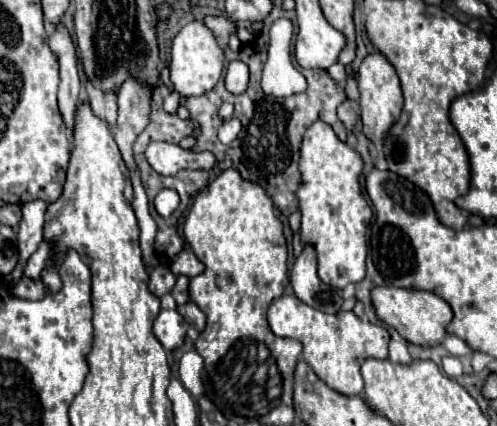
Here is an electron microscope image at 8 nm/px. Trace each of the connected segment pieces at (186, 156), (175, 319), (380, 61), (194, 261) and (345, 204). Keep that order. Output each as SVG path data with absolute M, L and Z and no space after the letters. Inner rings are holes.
M151 143L145 151L149 165L161 175L175 175L181 169L205 169L209 171L215 163L211 151L193 153L171 143Z
M167 309L167 311L161 311L159 317L155 319L153 323L153 333L155 337L159 339L159 343L173 351L177 349L179 345L183 345L185 341L185 333L189 329L189 323L181 317L181 313L177 309Z
M379 51L367 55L361 61L359 67L359 105L361 105L361 121L363 121L363 133L373 141L373 143L383 143L385 133L391 129L391 125L399 119L401 109L403 109L403 95L401 95L401 83L397 77L397 71L393 69L393 65L387 61L385 55L381 55Z
M183 249L171 263L171 271L175 275L185 275L189 279L203 273L203 269L205 269L205 265L195 257L195 253L191 253L187 249Z
M315 121L301 145L301 159L299 159L299 171L301 171L301 185L297 189L299 197L299 209L303 213L301 219L301 241L307 241L315 245L317 259L319 259L319 277L323 283L335 287L335 289L345 289L349 283L359 283L366 275L367 258L367 225L365 221L371 221L373 211L365 197L361 195L361 185L359 185L359 175L363 171L363 159L361 155L343 143L331 125L323 121Z

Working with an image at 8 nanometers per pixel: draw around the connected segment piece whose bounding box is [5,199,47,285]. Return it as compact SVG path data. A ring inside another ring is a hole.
M39 199L21 205L23 219L21 219L21 225L19 225L19 231L17 231L17 237L19 237L19 265L5 277L13 285L23 277L27 259L37 251L39 243L43 241L45 209L47 209L47 203L39 201Z

